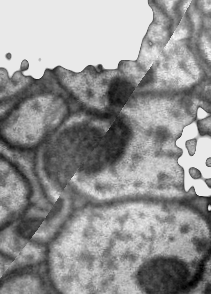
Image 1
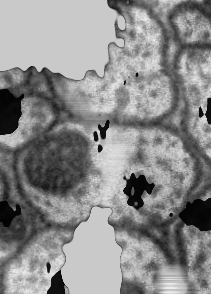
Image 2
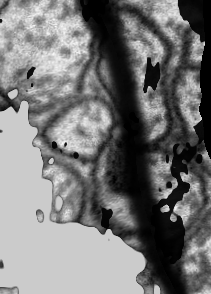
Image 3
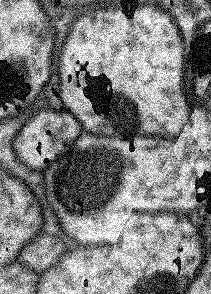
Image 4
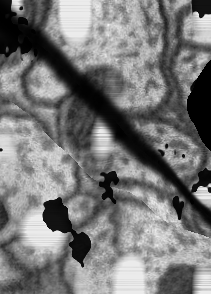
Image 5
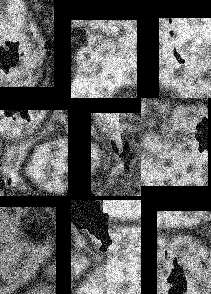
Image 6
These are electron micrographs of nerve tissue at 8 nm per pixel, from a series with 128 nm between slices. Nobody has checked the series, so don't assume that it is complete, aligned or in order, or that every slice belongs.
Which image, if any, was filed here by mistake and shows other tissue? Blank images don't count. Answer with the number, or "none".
none

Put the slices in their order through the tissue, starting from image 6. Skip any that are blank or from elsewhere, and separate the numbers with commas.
6, 3, 5, 4, 1, 2

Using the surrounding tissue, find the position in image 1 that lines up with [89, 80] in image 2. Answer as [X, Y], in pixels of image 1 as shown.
[90, 75]

